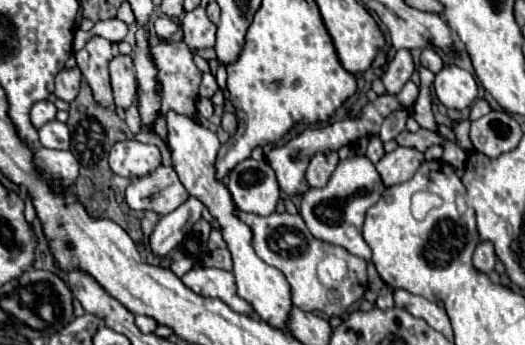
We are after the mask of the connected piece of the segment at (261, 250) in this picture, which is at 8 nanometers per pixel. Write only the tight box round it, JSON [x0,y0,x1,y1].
[235,211,367,317]

